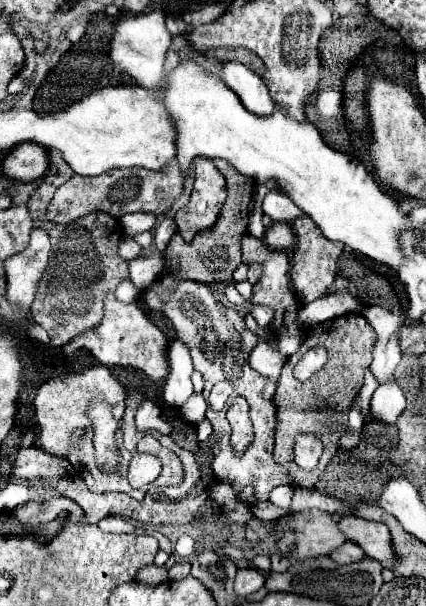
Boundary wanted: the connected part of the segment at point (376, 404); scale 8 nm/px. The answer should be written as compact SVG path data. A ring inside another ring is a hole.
M395 378L380 383L370 399L370 413L374 419L382 423L392 423L404 411L406 397Z

